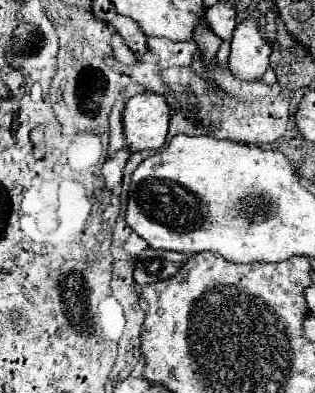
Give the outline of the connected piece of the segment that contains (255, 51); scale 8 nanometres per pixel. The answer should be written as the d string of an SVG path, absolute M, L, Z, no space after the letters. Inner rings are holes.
M245 20L233 32L229 70L241 82L261 80L269 68L271 44L259 34L255 20Z

